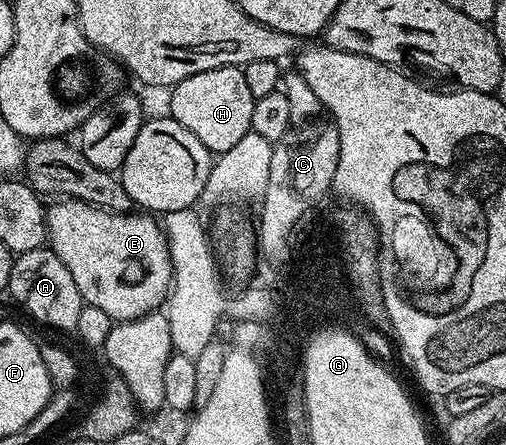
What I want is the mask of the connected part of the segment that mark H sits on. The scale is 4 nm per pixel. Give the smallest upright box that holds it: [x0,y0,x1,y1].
[168,67,256,153]

